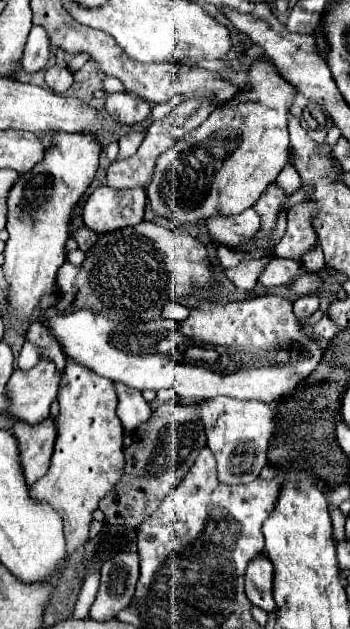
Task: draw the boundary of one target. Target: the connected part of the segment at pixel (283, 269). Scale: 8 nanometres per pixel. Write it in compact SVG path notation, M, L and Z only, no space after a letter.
M275 258L271 260L261 278L259 278L259 284L263 286L289 286L297 274L301 272L301 262L299 260L289 260L289 258Z

